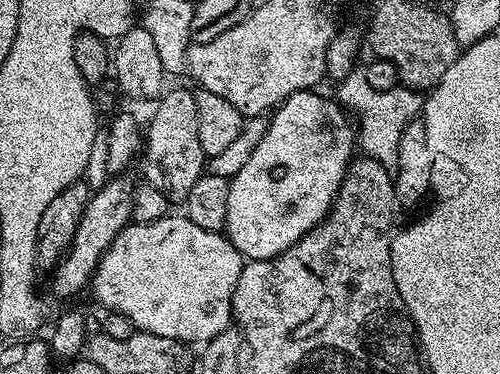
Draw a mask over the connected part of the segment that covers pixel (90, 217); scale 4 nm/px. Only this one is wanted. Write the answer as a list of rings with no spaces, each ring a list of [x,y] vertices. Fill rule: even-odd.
[[[124,173],[109,178],[101,191],[95,192],[86,205],[85,213],[78,224],[78,231],[74,235],[73,243],[65,250],[63,258],[51,272],[52,291],[55,298],[68,299],[76,295],[80,290],[87,288],[92,281],[92,275],[96,272],[96,266],[100,258],[110,249],[114,237],[122,233],[122,229],[133,222],[132,218],[132,193],[134,183],[128,180]]]

